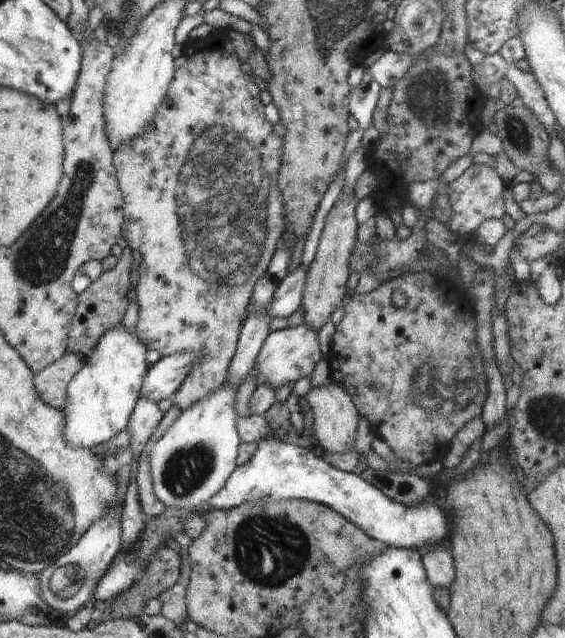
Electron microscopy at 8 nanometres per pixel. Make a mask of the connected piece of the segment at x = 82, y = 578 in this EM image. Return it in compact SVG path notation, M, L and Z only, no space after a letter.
M123 466L120 471L114 474L118 481L118 491L116 491L116 501L108 509L104 517L100 517L96 523L92 523L86 533L78 539L71 548L59 557L52 565L38 573L40 581L40 595L42 595L42 608L51 616L57 613L70 613L91 603L94 599L94 589L100 581L100 577L110 568L116 555L122 550L122 511L124 511L124 495L130 483L130 469Z

